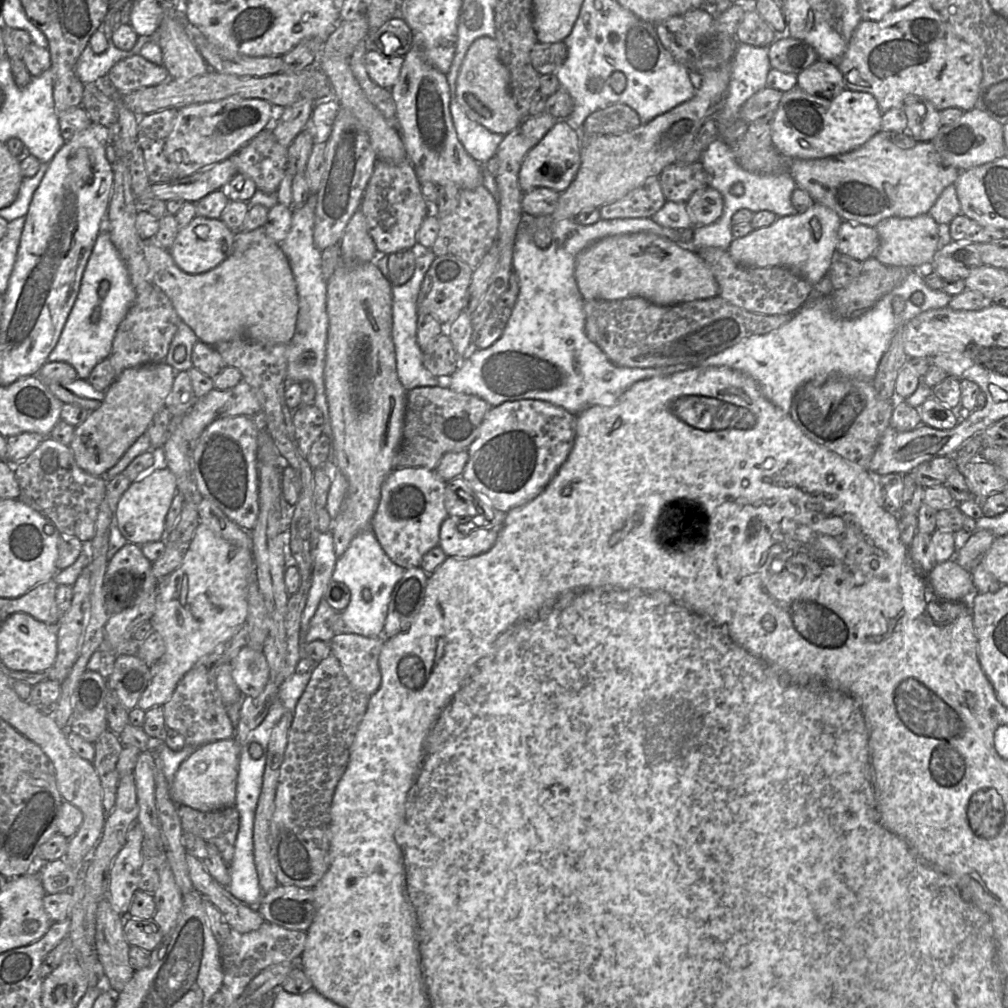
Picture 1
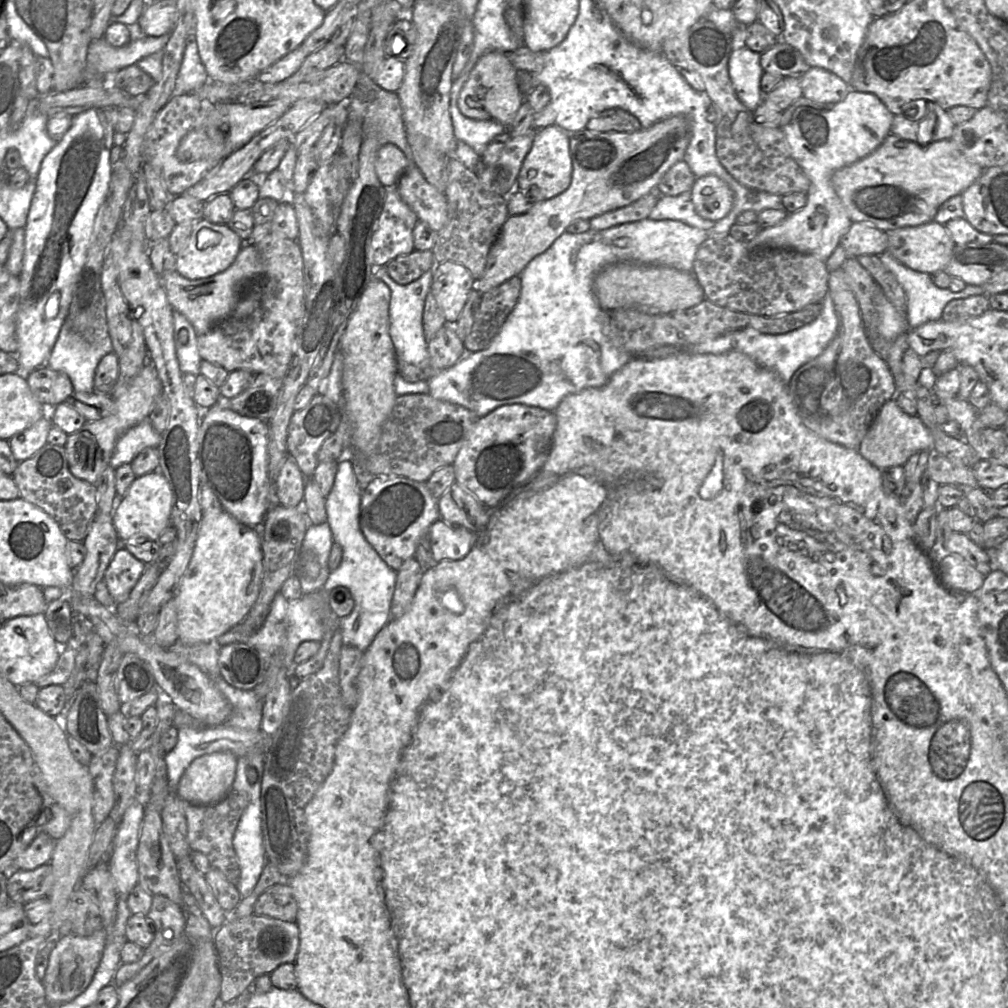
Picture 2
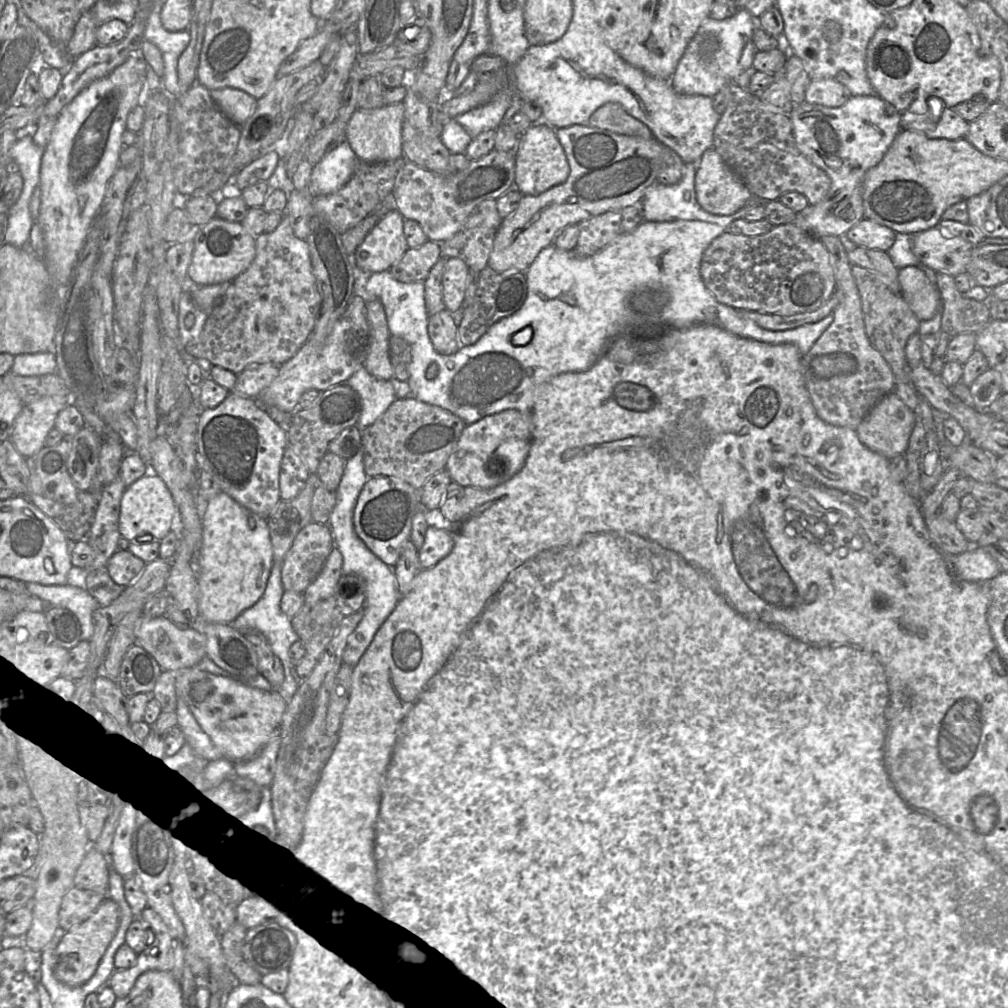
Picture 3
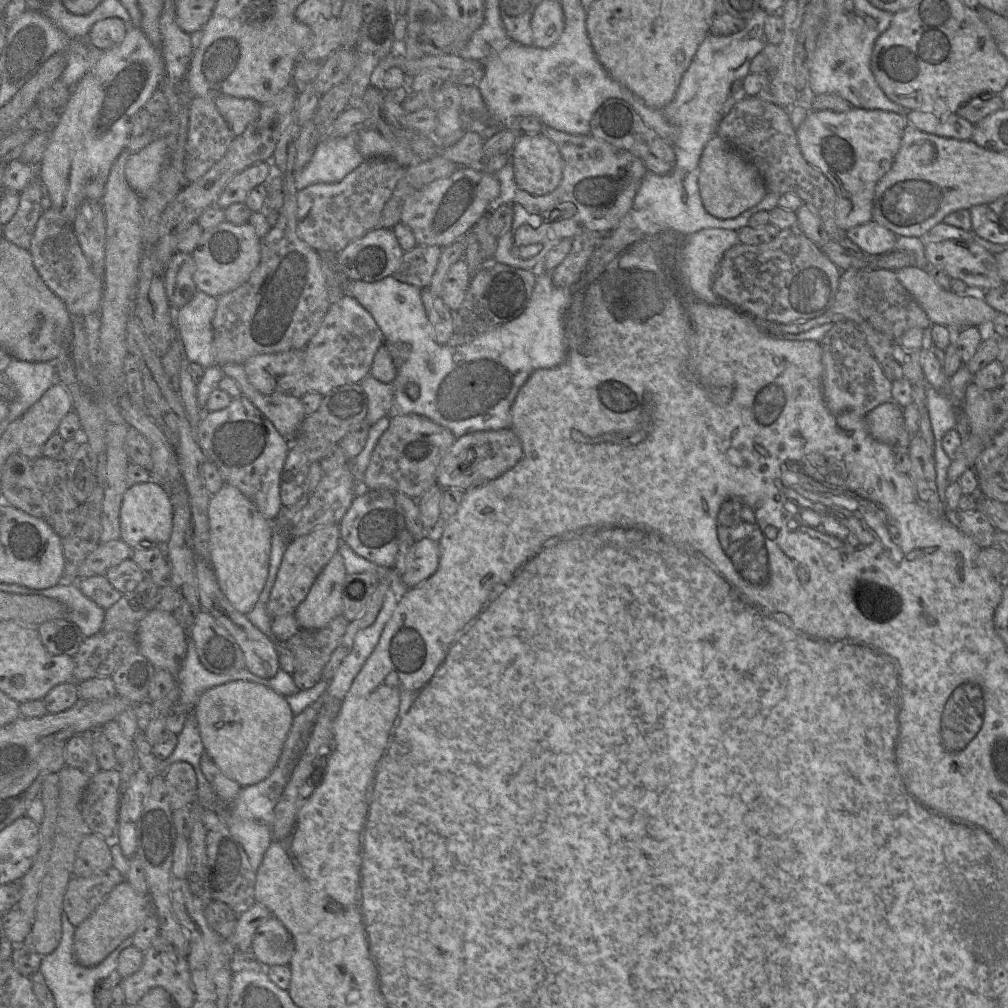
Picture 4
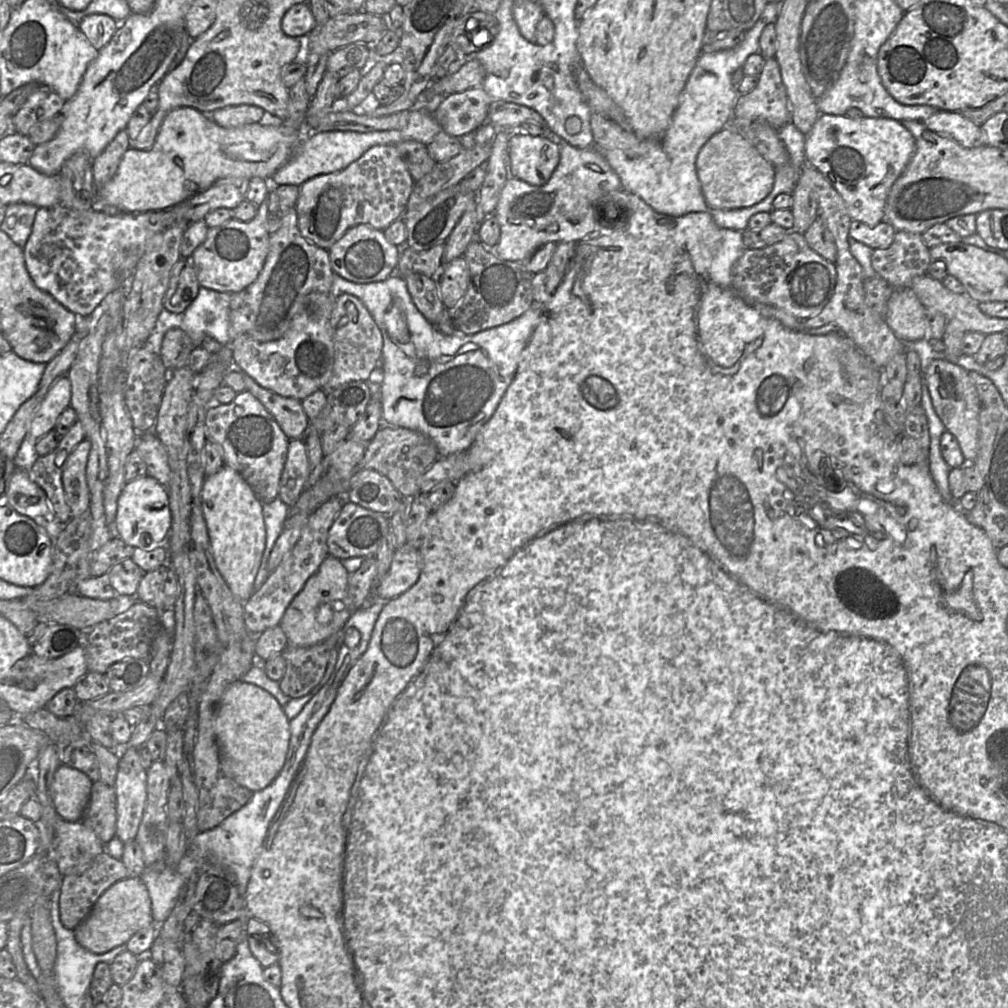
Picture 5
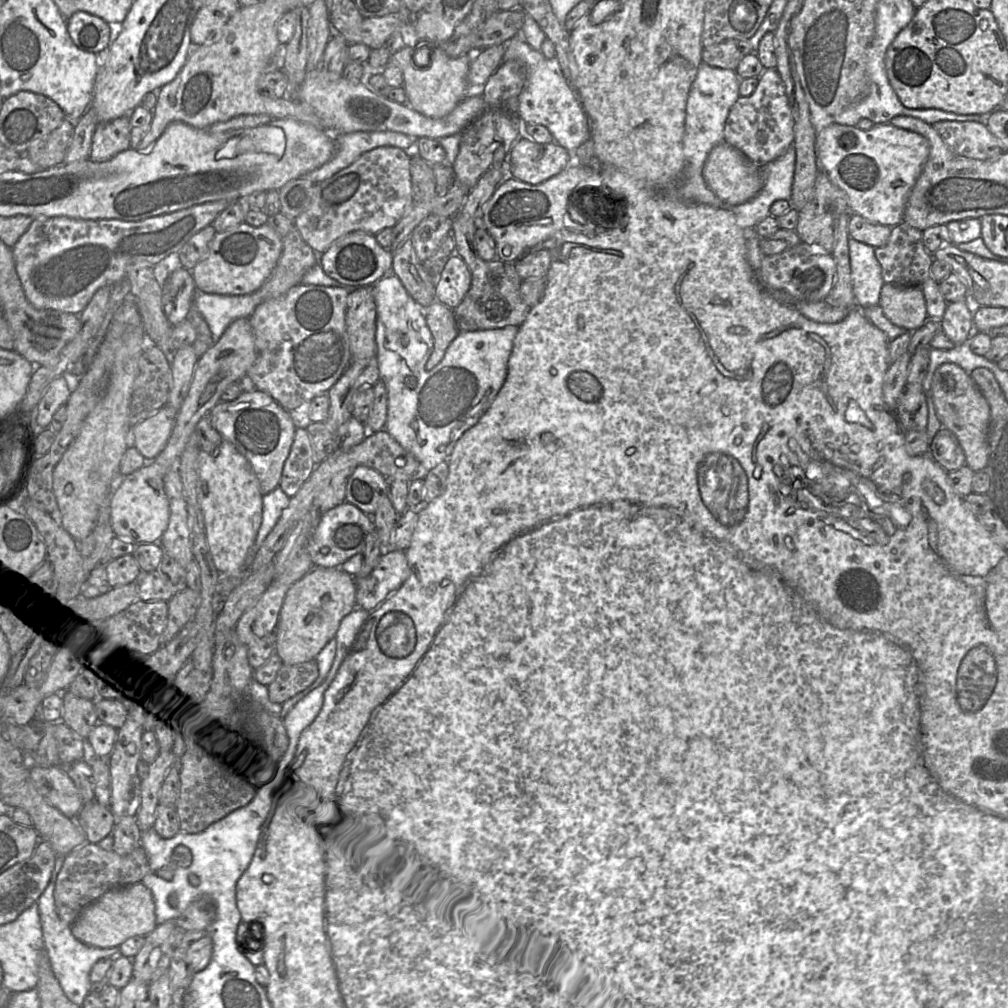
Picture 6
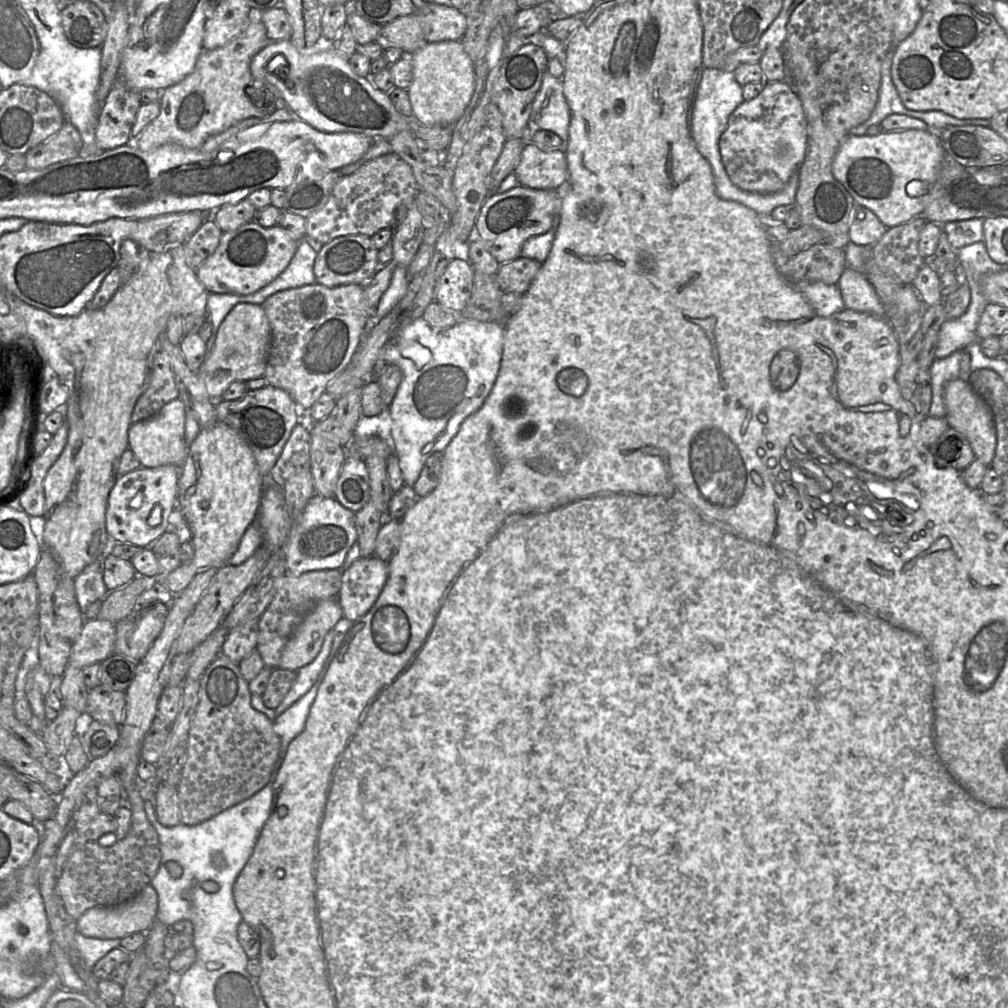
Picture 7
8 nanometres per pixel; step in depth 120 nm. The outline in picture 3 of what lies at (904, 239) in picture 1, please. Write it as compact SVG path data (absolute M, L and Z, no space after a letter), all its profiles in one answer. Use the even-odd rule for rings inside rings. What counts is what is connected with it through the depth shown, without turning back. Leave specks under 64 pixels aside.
M934 227L912 236L912 250L920 262L953 277L967 272L974 245Z

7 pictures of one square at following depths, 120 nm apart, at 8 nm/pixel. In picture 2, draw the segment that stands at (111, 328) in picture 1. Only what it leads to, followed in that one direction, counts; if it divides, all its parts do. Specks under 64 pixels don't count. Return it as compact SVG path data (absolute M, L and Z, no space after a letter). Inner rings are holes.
M66 317L46 365L52 370L65 373L71 380L75 392L92 393L95 391L96 368L101 359L113 351L111 339L104 339L103 341L104 345L88 342L75 330L71 318Z

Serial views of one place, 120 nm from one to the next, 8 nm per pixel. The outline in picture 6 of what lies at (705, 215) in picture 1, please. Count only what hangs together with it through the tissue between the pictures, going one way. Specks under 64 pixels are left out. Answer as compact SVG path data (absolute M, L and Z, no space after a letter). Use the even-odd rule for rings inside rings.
M725 141L710 151L702 173L706 184L714 194L731 205L743 204L753 199L763 188L761 166Z

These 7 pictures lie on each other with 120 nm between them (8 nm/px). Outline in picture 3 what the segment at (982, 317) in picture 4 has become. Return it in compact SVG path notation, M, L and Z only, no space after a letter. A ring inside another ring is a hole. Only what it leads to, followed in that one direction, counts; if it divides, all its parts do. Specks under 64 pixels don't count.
M910 265L899 269L898 279L901 295L920 321L932 319L942 309L938 289L919 267Z

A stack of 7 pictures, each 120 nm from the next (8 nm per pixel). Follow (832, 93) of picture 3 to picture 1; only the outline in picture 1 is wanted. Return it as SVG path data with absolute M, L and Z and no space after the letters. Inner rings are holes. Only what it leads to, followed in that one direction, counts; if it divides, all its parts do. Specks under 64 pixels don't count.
M818 59L815 63L797 75L796 87L808 94L821 97L824 91L831 91L835 96L846 86L837 63Z

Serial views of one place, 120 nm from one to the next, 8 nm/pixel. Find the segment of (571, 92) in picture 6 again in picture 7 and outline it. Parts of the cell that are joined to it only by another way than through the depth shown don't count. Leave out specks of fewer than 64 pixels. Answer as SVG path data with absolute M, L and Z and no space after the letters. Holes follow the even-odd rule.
M545 72L532 104L527 134L539 130L552 131L566 144L569 137L570 110L563 91L562 78Z

